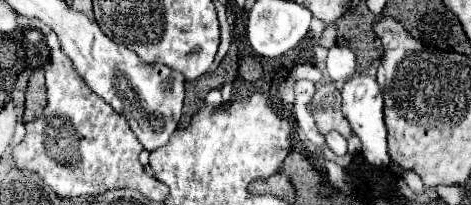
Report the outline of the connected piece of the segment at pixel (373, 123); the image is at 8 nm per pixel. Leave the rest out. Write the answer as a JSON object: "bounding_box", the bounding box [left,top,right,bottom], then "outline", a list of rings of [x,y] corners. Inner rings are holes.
{"bounding_box":[341,74,391,166],"outline":[[[355,74],[353,78],[349,78],[343,84],[341,98],[343,98],[341,112],[345,114],[353,132],[361,140],[363,158],[373,166],[387,166],[391,160],[387,156],[387,128],[385,128],[385,122],[383,122],[383,94],[381,94],[381,88],[379,88],[375,76]]]}

